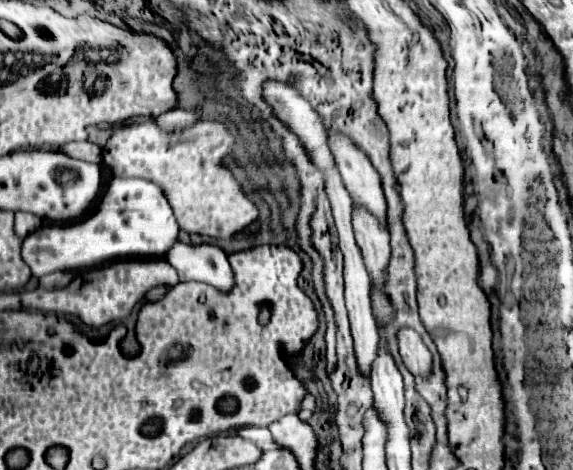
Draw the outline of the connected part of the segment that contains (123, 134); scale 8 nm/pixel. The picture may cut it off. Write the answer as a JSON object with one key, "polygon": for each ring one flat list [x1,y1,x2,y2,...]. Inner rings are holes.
{"polygon":[[132,117,122,123,122,126,114,128,112,136,102,148,102,158,114,176,144,178,158,184,174,210,180,229,210,238,230,240,258,218,258,208,246,198,240,186,232,180,232,174,226,168,222,168,222,158,230,152,232,152,232,134,222,122,198,122,184,130,166,132,152,117]]}

